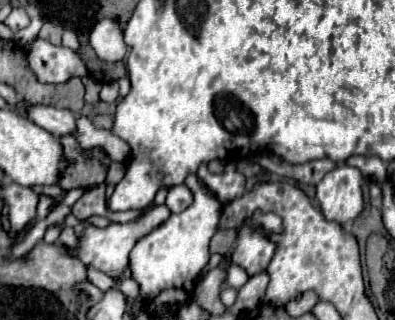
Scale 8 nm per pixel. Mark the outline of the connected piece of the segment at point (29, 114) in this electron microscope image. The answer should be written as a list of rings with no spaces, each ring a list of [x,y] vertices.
[[[24,98],[18,100],[16,108],[20,116],[30,118],[34,124],[48,130],[54,136],[70,134],[74,130],[74,112],[70,110],[62,110],[62,108],[46,106],[46,104],[30,104]]]

